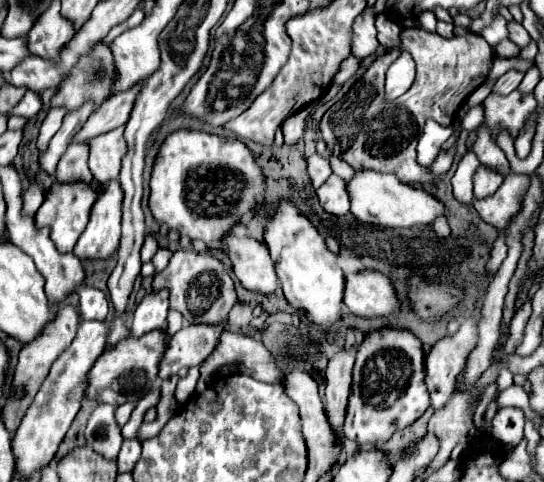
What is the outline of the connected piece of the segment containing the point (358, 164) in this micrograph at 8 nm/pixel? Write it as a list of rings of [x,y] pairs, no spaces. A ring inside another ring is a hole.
[[[404,28],[402,34],[400,34],[400,46],[392,48],[392,50],[386,50],[382,56],[378,56],[370,64],[370,68],[364,72],[364,76],[360,80],[356,80],[356,84],[344,94],[344,98],[338,100],[334,106],[330,106],[326,110],[326,114],[320,120],[322,138],[324,138],[326,146],[332,150],[332,154],[342,158],[344,162],[348,162],[354,170],[388,172],[388,174],[394,174],[404,184],[420,184],[420,186],[436,184],[438,180],[434,180],[434,174],[430,172],[430,168],[416,162],[416,146],[418,146],[418,140],[422,136],[424,122],[428,118],[434,118],[440,126],[450,126],[452,120],[456,118],[456,112],[460,110],[462,102],[480,84],[486,82],[492,60],[494,60],[492,48],[480,34],[470,32],[470,34],[464,34],[464,36],[442,38],[440,34],[426,32],[422,28]],[[402,50],[412,54],[412,58],[416,62],[416,80],[404,96],[390,102],[390,100],[384,98],[384,74],[386,74],[388,66],[400,56]]]

